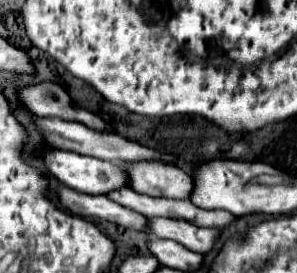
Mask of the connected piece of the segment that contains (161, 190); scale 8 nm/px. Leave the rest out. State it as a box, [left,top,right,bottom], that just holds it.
[123,160,193,200]

